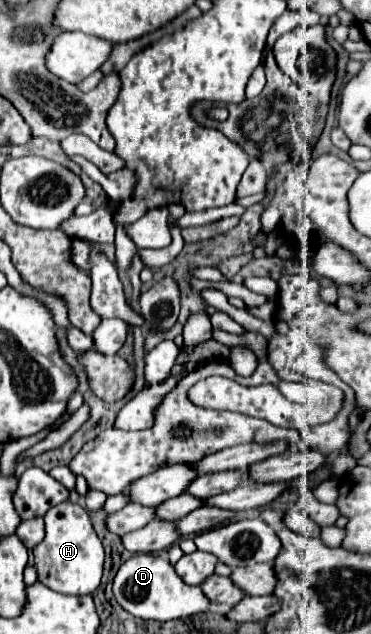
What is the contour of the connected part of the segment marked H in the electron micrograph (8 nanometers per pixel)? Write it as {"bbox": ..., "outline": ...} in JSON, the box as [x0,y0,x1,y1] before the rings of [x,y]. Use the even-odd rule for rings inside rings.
{"bbox":[32,502,104,594],"outline":[[[62,502],[44,516],[46,538],[32,550],[38,580],[62,594],[92,594],[100,586],[104,548],[92,530],[88,512],[78,504]]]}

